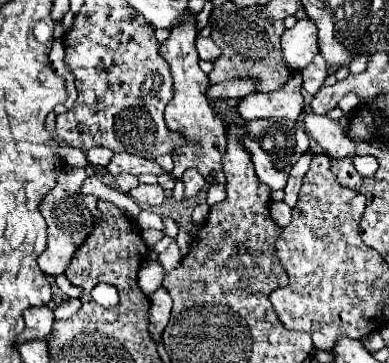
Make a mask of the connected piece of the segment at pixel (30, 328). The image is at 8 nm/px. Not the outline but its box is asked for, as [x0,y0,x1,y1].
[19,306,55,344]

